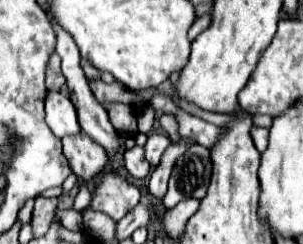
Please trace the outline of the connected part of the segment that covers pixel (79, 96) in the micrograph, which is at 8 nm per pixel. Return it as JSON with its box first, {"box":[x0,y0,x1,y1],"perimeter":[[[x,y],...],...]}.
{"box":[49,17,121,155],"perimeter":[[[49,17],[49,21],[51,21],[51,25],[53,25],[55,33],[57,33],[57,49],[55,49],[55,53],[61,57],[61,71],[63,71],[63,75],[67,79],[67,87],[69,87],[69,93],[71,93],[71,101],[73,101],[73,105],[77,109],[77,115],[79,115],[79,125],[81,125],[81,129],[83,129],[85,135],[89,135],[95,143],[99,143],[107,151],[107,155],[115,155],[119,151],[119,147],[121,147],[119,145],[119,133],[113,129],[109,117],[107,117],[105,107],[101,107],[97,103],[97,99],[93,97],[93,93],[89,89],[89,81],[87,81],[87,77],[85,77],[85,73],[83,73],[83,69],[79,65],[81,57],[77,53],[77,45],[75,45],[73,37],[63,27],[59,27],[51,17]]]}

